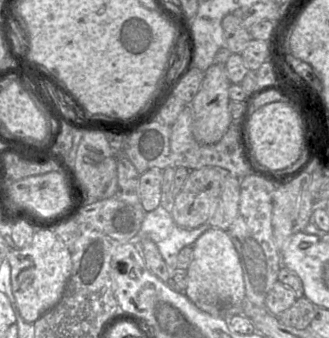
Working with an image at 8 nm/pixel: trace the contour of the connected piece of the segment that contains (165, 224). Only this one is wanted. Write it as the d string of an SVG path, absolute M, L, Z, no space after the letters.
M159 205L156 209L145 212L139 237L152 240L157 245L168 268L176 268L179 251L186 246L192 246L210 227L207 222L194 229L180 227L172 219L169 210Z

